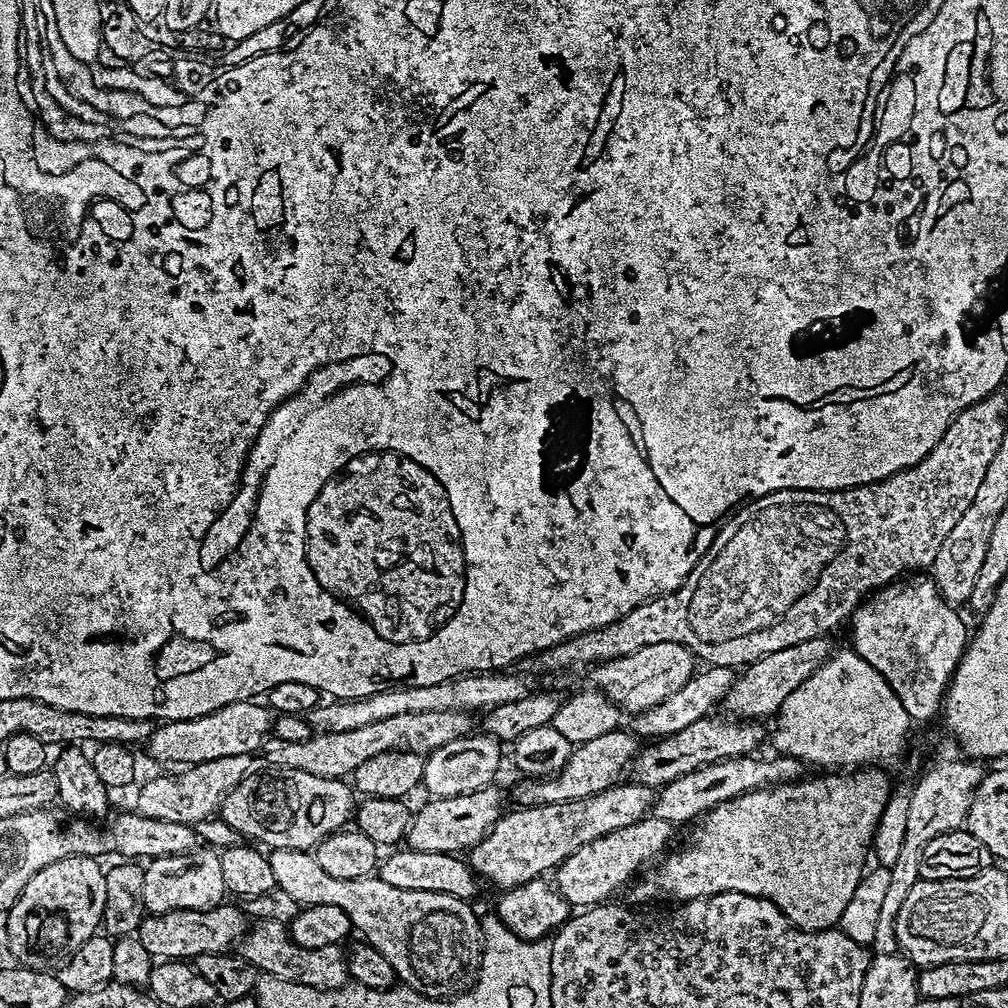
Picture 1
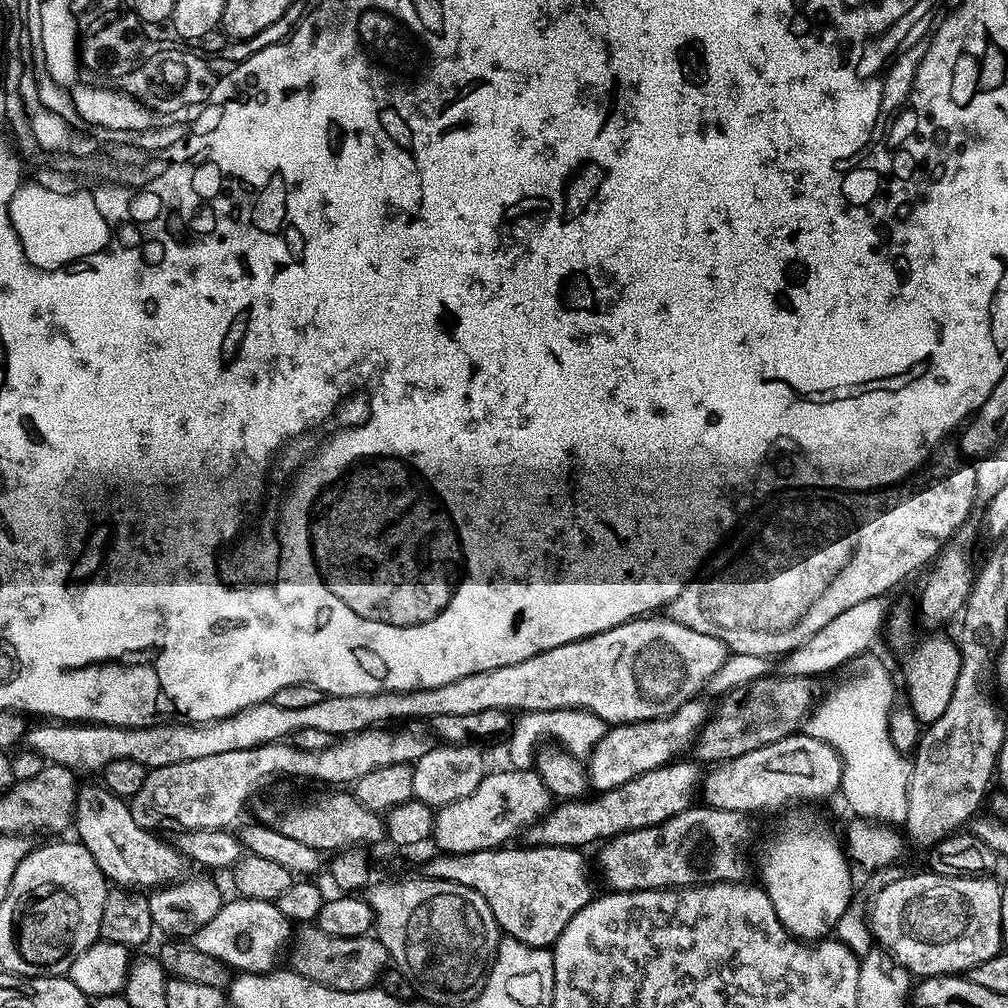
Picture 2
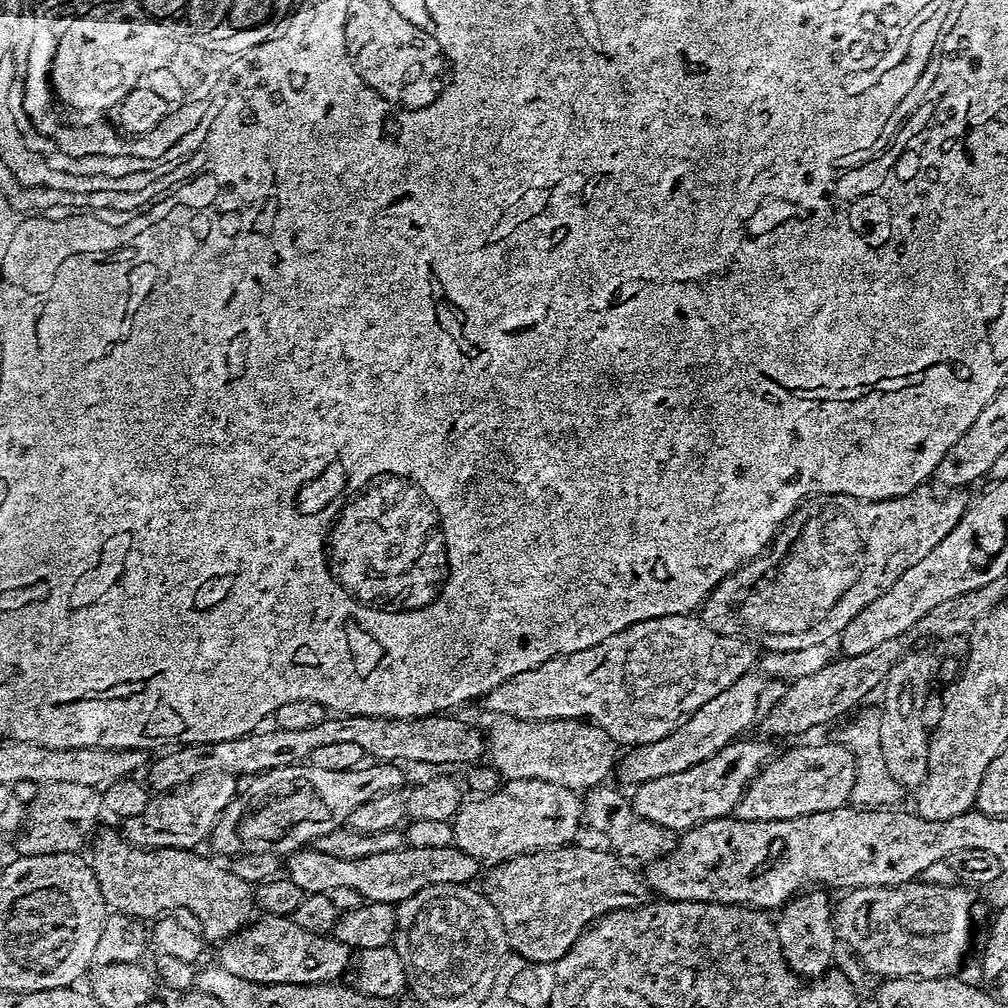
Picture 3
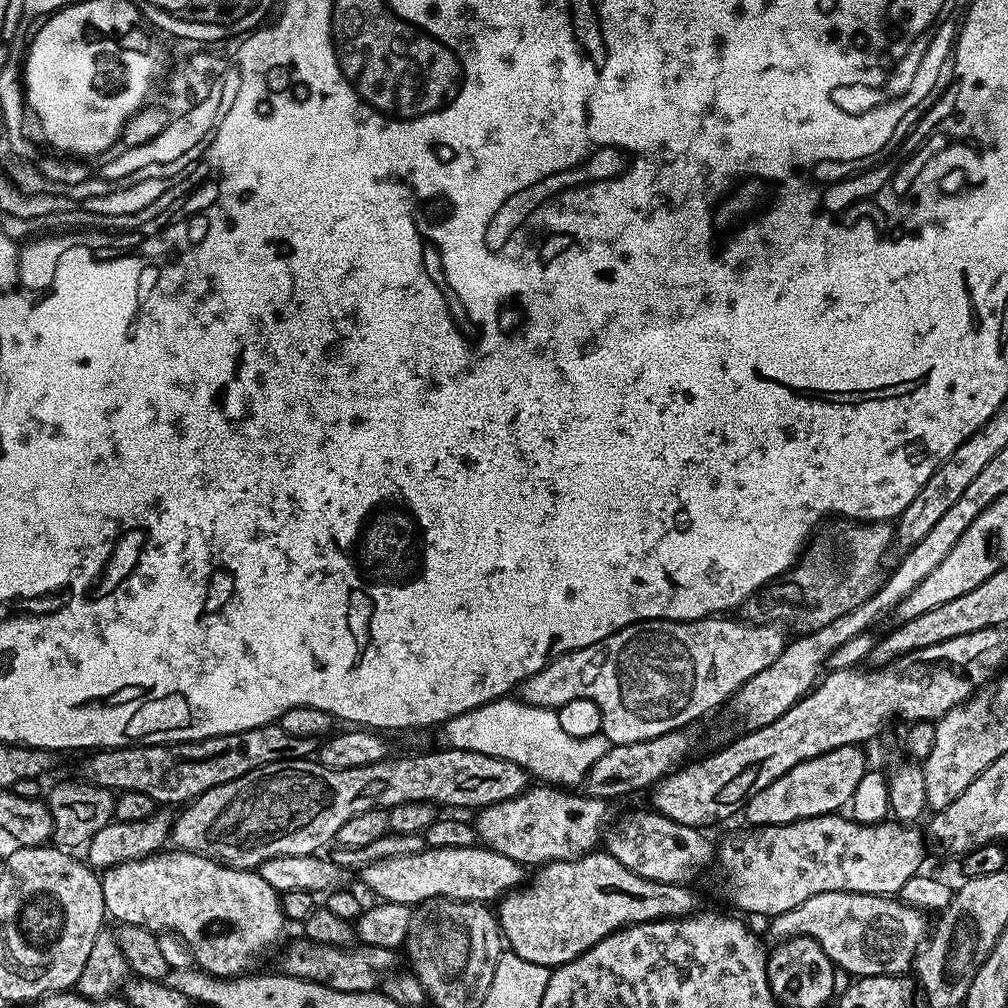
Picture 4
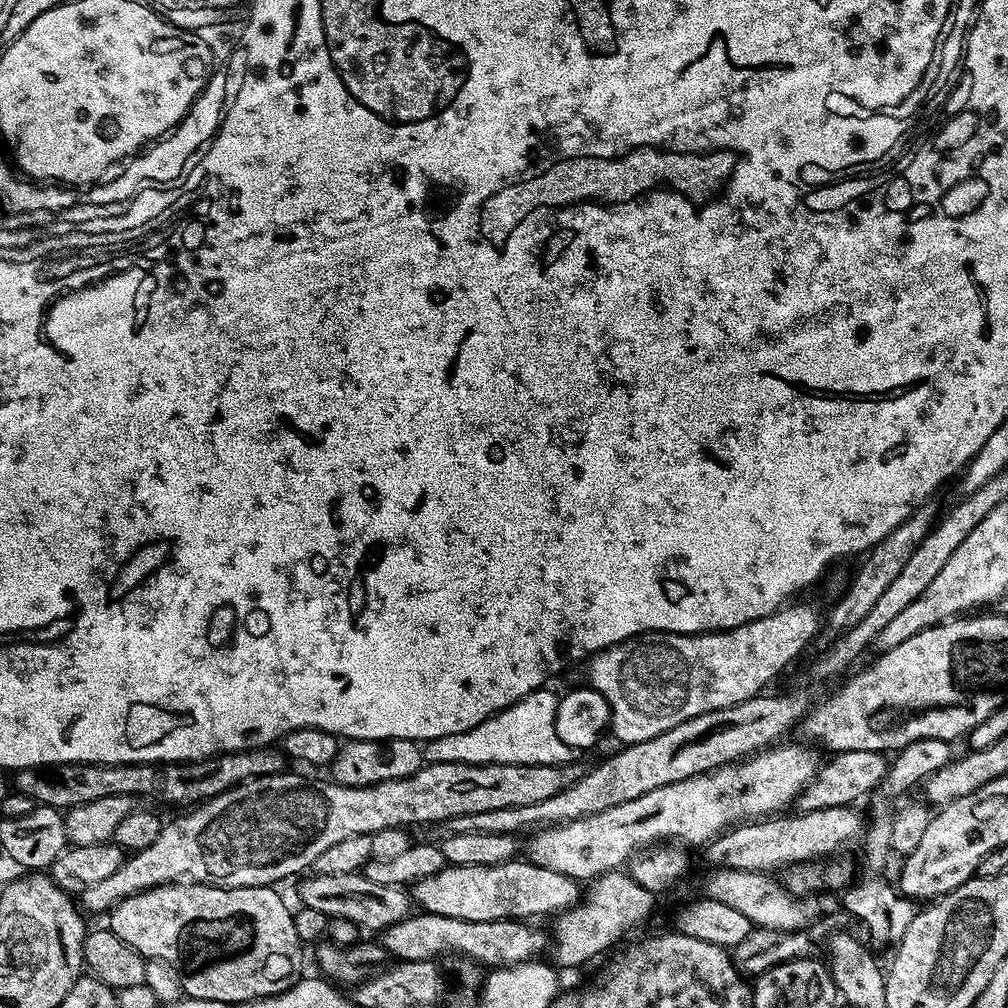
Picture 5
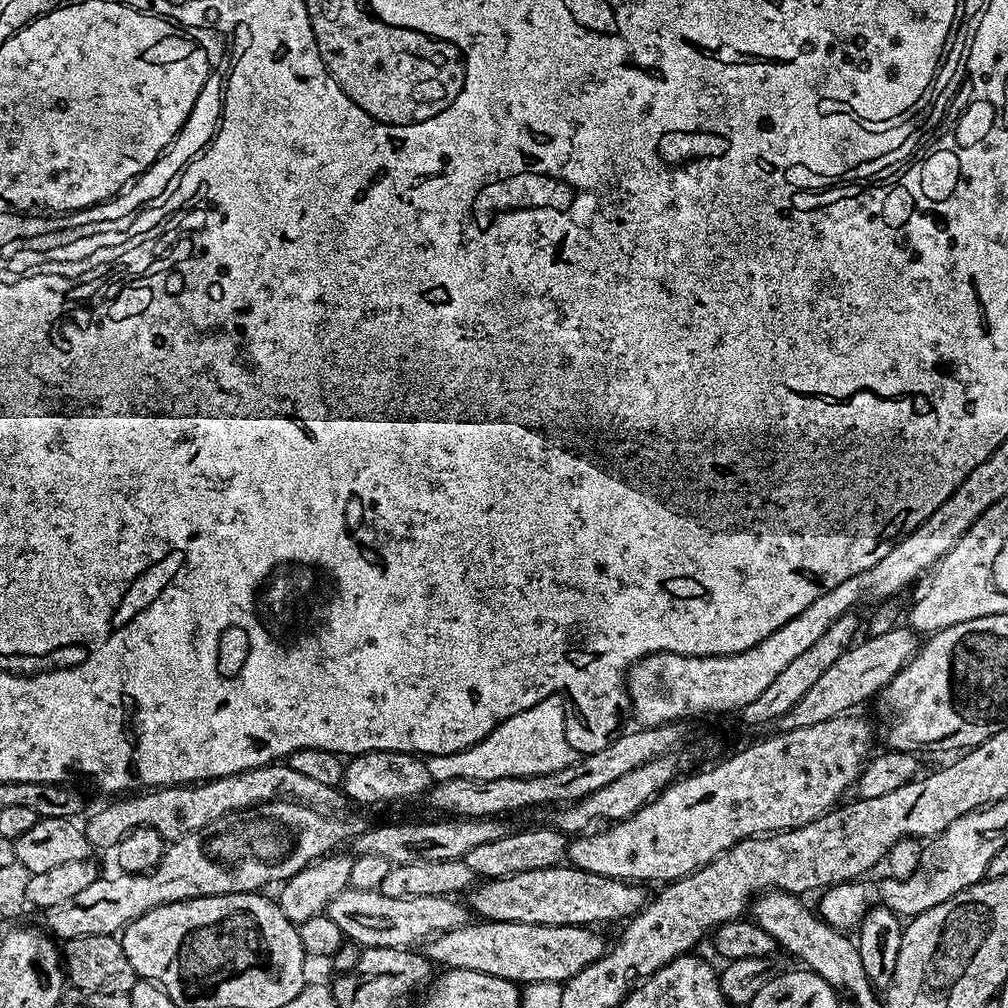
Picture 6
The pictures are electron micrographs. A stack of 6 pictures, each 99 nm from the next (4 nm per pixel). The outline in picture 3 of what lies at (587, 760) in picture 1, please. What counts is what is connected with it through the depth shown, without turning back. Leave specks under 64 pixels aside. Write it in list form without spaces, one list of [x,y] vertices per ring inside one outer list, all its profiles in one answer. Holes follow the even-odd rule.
[[[749,674],[738,678],[734,686],[726,686],[722,694],[710,698],[706,706],[699,708],[693,716],[685,716],[680,724],[666,738],[658,738],[649,744],[637,744],[629,747],[628,752],[619,757],[619,783],[639,786],[642,782],[650,782],[650,778],[663,778],[665,774],[678,774],[678,770],[690,770],[690,766],[698,766],[706,758],[718,754],[733,740],[743,737],[744,732],[761,715],[760,695],[764,692],[765,677],[760,674]]]

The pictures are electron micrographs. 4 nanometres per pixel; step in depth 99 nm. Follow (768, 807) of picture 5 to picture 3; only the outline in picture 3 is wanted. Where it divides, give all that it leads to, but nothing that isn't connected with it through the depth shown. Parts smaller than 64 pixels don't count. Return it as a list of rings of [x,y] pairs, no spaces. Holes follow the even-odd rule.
[[[529,776],[525,780],[504,780],[495,792],[472,799],[461,804],[460,811],[451,821],[452,838],[455,847],[461,848],[463,852],[481,862],[499,862],[524,856],[528,852],[571,845],[575,841],[572,839],[575,838],[576,831],[580,828],[580,820],[582,824],[582,800],[573,789],[558,786],[554,782],[535,780]]]

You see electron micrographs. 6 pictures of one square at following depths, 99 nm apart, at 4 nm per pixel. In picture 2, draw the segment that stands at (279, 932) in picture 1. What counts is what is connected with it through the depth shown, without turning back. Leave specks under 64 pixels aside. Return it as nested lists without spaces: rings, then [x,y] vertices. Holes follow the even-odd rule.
[[[315,923],[299,925],[286,960],[292,963],[289,964],[291,971],[297,972],[299,976],[339,992],[366,992],[375,989],[390,968],[386,946],[382,946],[375,935],[334,938],[327,936]]]

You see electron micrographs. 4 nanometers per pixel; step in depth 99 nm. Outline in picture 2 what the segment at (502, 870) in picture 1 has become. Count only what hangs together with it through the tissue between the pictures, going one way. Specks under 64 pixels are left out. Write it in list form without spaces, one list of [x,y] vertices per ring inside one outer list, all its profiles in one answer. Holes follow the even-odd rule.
[[[673,762],[667,768],[652,770],[646,774],[626,782],[626,786],[618,786],[609,792],[599,793],[598,800],[588,800],[589,798],[577,798],[575,800],[566,800],[555,805],[555,808],[540,821],[539,824],[533,824],[528,829],[527,839],[536,846],[547,846],[549,848],[579,848],[587,849],[587,844],[592,844],[595,840],[599,842],[607,841],[609,838],[618,836],[622,832],[633,832],[643,828],[653,828],[659,824],[665,824],[666,821],[682,814],[687,808],[693,807],[695,798],[702,788],[702,772],[699,765],[684,764],[685,762]]]

